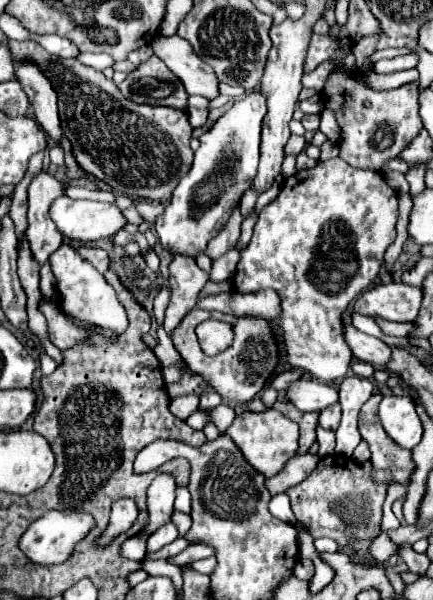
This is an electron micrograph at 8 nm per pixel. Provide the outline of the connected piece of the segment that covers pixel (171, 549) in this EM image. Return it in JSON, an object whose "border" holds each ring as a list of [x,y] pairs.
{"border":[[[177,538],[175,542],[171,542],[171,544],[167,544],[167,546],[163,546],[161,550],[157,550],[157,552],[147,552],[147,556],[145,558],[149,558],[149,560],[157,560],[157,558],[169,558],[169,556],[175,556],[175,554],[179,554],[183,548],[187,548],[189,546],[189,542],[185,542],[183,538]]]}

